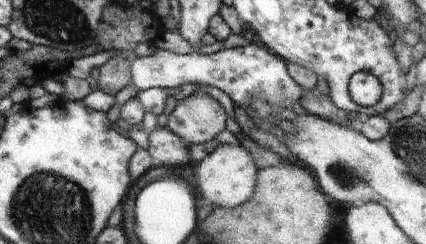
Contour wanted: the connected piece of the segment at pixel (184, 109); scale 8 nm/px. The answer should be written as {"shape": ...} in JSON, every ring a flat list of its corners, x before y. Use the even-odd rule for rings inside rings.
{"shape":[[194,92,179,100,166,124,189,146,214,139,225,128,226,118,226,111,216,99,208,93]]}

